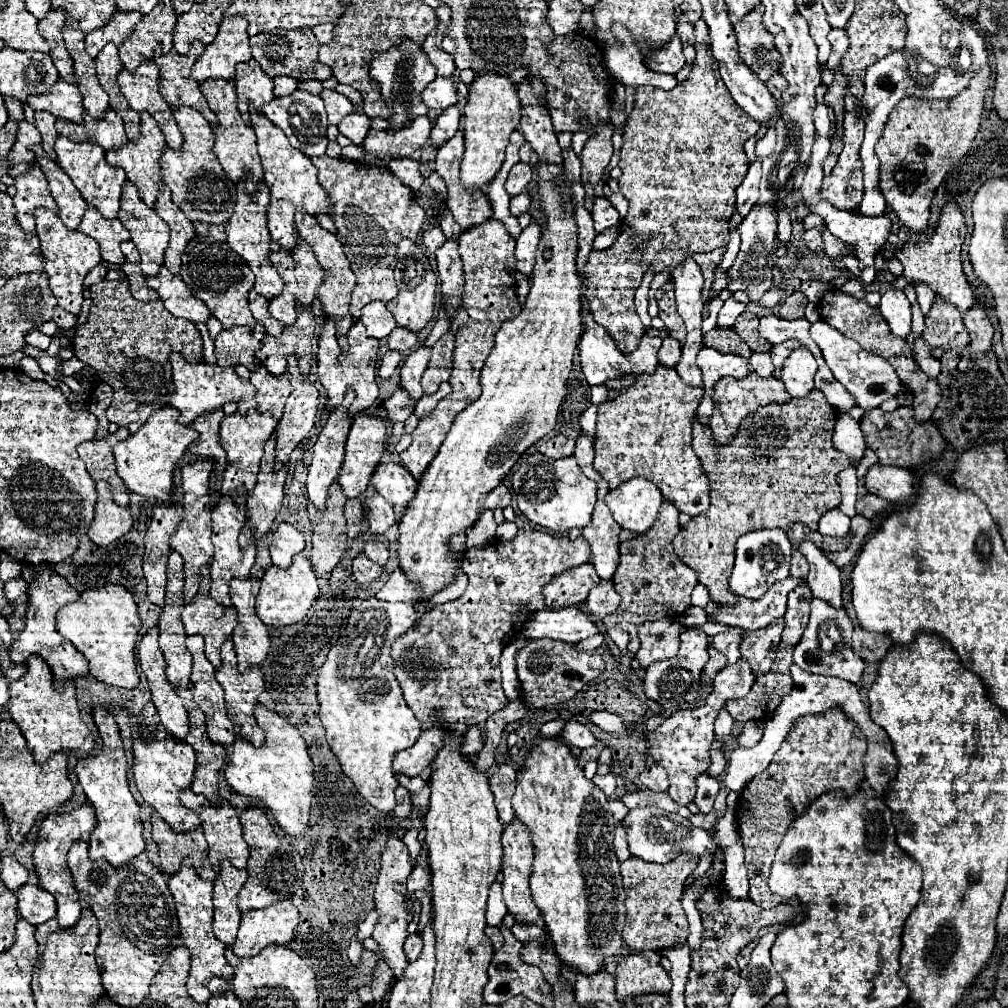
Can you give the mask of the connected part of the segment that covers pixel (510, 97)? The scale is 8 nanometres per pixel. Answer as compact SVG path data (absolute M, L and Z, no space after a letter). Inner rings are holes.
M481 73L469 85L467 105L463 109L463 131L465 131L465 153L461 161L461 183L467 189L485 189L499 173L505 161L505 147L509 135L519 127L521 105L517 87L507 75Z

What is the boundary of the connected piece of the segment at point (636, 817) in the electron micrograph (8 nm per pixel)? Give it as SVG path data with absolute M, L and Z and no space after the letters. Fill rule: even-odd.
M645 807L645 809L631 809L627 817L623 819L623 825L629 827L627 831L627 843L631 855L645 859L645 861L657 861L657 863L667 863L675 859L679 853L691 853L697 857L703 855L723 855L723 849L715 843L715 835L709 829L699 829L693 827L685 817L677 813L667 813L663 809L655 807Z

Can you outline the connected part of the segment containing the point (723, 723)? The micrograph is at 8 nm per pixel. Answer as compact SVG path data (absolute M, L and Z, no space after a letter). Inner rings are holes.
M721 709L717 721L715 721L715 741L721 745L721 749L725 749L727 741L731 739L731 729L733 729L733 719L727 713L727 709Z

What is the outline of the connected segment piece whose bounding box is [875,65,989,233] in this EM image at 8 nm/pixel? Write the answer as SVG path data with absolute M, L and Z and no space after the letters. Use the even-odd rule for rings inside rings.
M989 65L981 67L971 79L969 87L951 101L917 103L913 97L903 99L891 113L881 139L875 145L875 153L881 161L881 191L889 209L901 219L905 227L915 233L923 233L929 223L929 207L935 189L945 179L951 165L959 163L965 151L975 139L983 115L983 99L989 89ZM917 145L927 147L927 155L917 155Z

